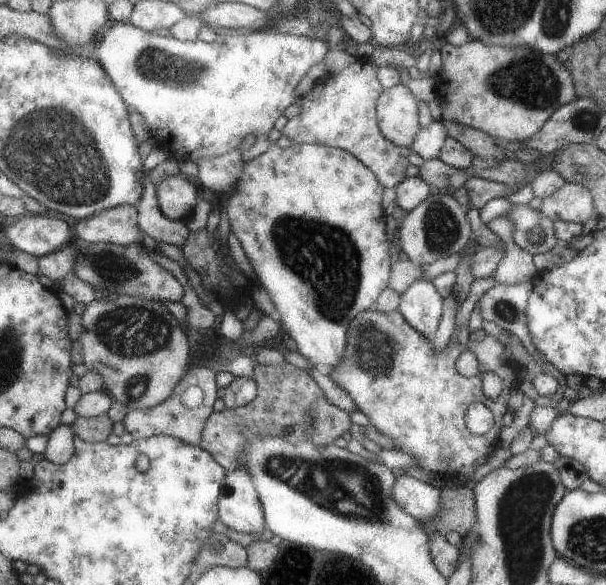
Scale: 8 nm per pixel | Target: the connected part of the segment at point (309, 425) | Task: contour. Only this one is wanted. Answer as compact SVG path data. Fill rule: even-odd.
M287 362L284 365L262 365L256 367L253 379L258 383L256 399L240 408L216 411L206 423L200 441L199 447L208 451L228 473L242 466L238 455L248 441L254 441L254 437L280 434L293 442L306 439L317 445L329 445L349 431L351 423L348 413L328 403L309 371Z

